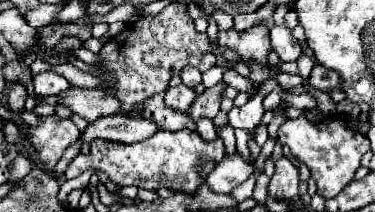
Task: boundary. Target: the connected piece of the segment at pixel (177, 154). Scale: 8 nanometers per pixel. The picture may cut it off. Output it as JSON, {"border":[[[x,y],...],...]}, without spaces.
{"border":[[[159,130],[155,136],[151,136],[147,142],[133,142],[133,144],[121,144],[121,142],[103,142],[95,140],[91,142],[89,154],[79,154],[67,168],[65,178],[75,178],[85,170],[101,170],[107,174],[107,178],[117,186],[137,186],[145,190],[185,190],[195,192],[201,186],[201,176],[195,170],[195,164],[203,160],[215,160],[221,162],[225,156],[225,146],[221,138],[215,138],[211,142],[205,142],[197,132],[179,130],[179,132],[167,132]]]}

